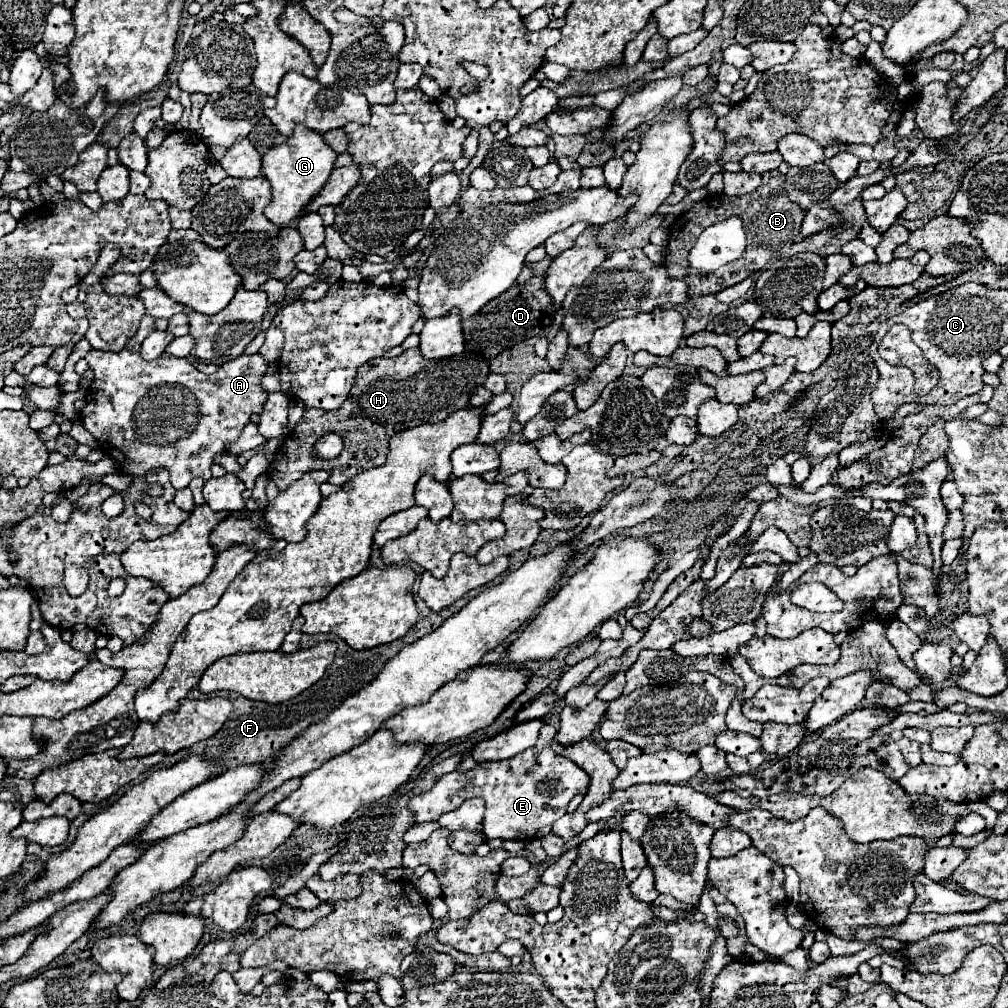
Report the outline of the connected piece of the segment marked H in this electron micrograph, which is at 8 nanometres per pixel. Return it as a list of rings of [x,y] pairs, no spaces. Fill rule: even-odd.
[[[419,348],[405,350],[397,358],[369,360],[357,370],[349,398],[339,410],[305,410],[303,418],[277,448],[267,476],[283,492],[309,470],[327,470],[331,472],[327,482],[341,486],[359,472],[383,464],[389,452],[389,440],[395,432],[427,422],[443,422],[453,412],[467,408],[471,394],[485,384],[489,372],[489,360],[483,356],[459,354],[447,360],[427,360]],[[323,432],[339,434],[345,444],[339,458],[331,462],[317,462],[315,456],[311,456],[311,448]]]

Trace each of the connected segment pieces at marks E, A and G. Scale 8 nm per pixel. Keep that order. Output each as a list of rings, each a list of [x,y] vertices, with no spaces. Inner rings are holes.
[[[545,724],[537,744],[519,756],[501,762],[481,762],[469,772],[455,770],[441,776],[429,792],[411,798],[409,808],[415,812],[415,820],[437,820],[439,814],[455,810],[467,798],[479,796],[485,800],[483,834],[487,838],[513,838],[531,842],[547,836],[553,822],[567,814],[567,804],[571,798],[577,792],[585,792],[589,786],[589,774],[551,748],[555,734],[557,730],[551,724]]]
[[[143,316],[137,330],[137,336],[121,352],[89,350],[85,360],[95,372],[95,380],[87,390],[85,408],[81,412],[83,426],[97,440],[99,448],[117,462],[117,468],[129,476],[141,476],[151,468],[163,466],[171,474],[171,484],[181,490],[189,486],[191,478],[211,478],[211,464],[215,456],[227,452],[227,444],[235,442],[249,422],[251,414],[259,414],[267,400],[267,392],[261,388],[261,378],[267,370],[265,360],[259,354],[239,356],[219,366],[211,376],[199,372],[185,358],[177,358],[164,353],[161,358],[151,362],[143,360],[140,348],[143,340],[155,330],[155,318]]]
[[[299,126],[295,128],[293,136],[275,148],[269,148],[263,156],[263,174],[271,182],[273,198],[271,204],[265,208],[265,216],[275,222],[277,226],[291,224],[309,204],[311,200],[321,192],[325,182],[329,180],[333,168],[335,168],[337,154],[331,146],[325,144],[325,138],[319,132],[313,132],[311,128]]]

